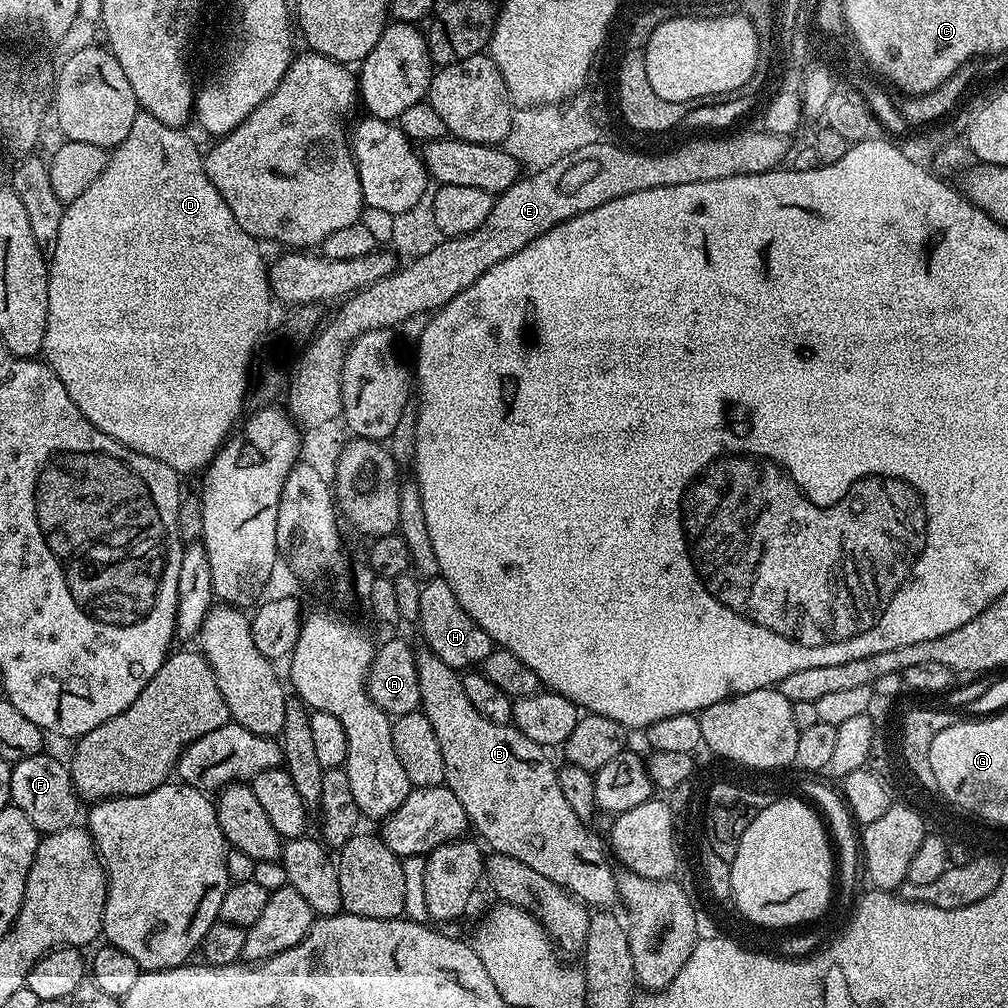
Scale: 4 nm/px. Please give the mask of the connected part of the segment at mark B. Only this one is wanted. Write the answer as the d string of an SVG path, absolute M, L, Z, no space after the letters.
M426 646L416 652L416 669L420 708L424 716L430 718L430 726L434 726L434 734L438 734L438 747L442 749L444 784L452 791L454 798L462 802L469 825L474 832L476 828L475 835L485 845L488 843L492 852L501 852L510 858L518 858L518 862L526 862L526 866L538 870L538 874L550 878L550 882L568 889L585 905L600 910L611 909L611 904L616 904L618 900L617 873L608 865L599 842L588 833L589 825L581 821L570 808L570 802L566 802L562 786L559 785L557 765L552 765L551 758L544 753L547 751L541 745L530 742L530 738L526 738L526 734L512 724L499 724L490 722L490 718L482 718L482 714L470 706L470 698L466 698L461 673L446 666L446 662L442 662L442 658L438 658L438 654Z

